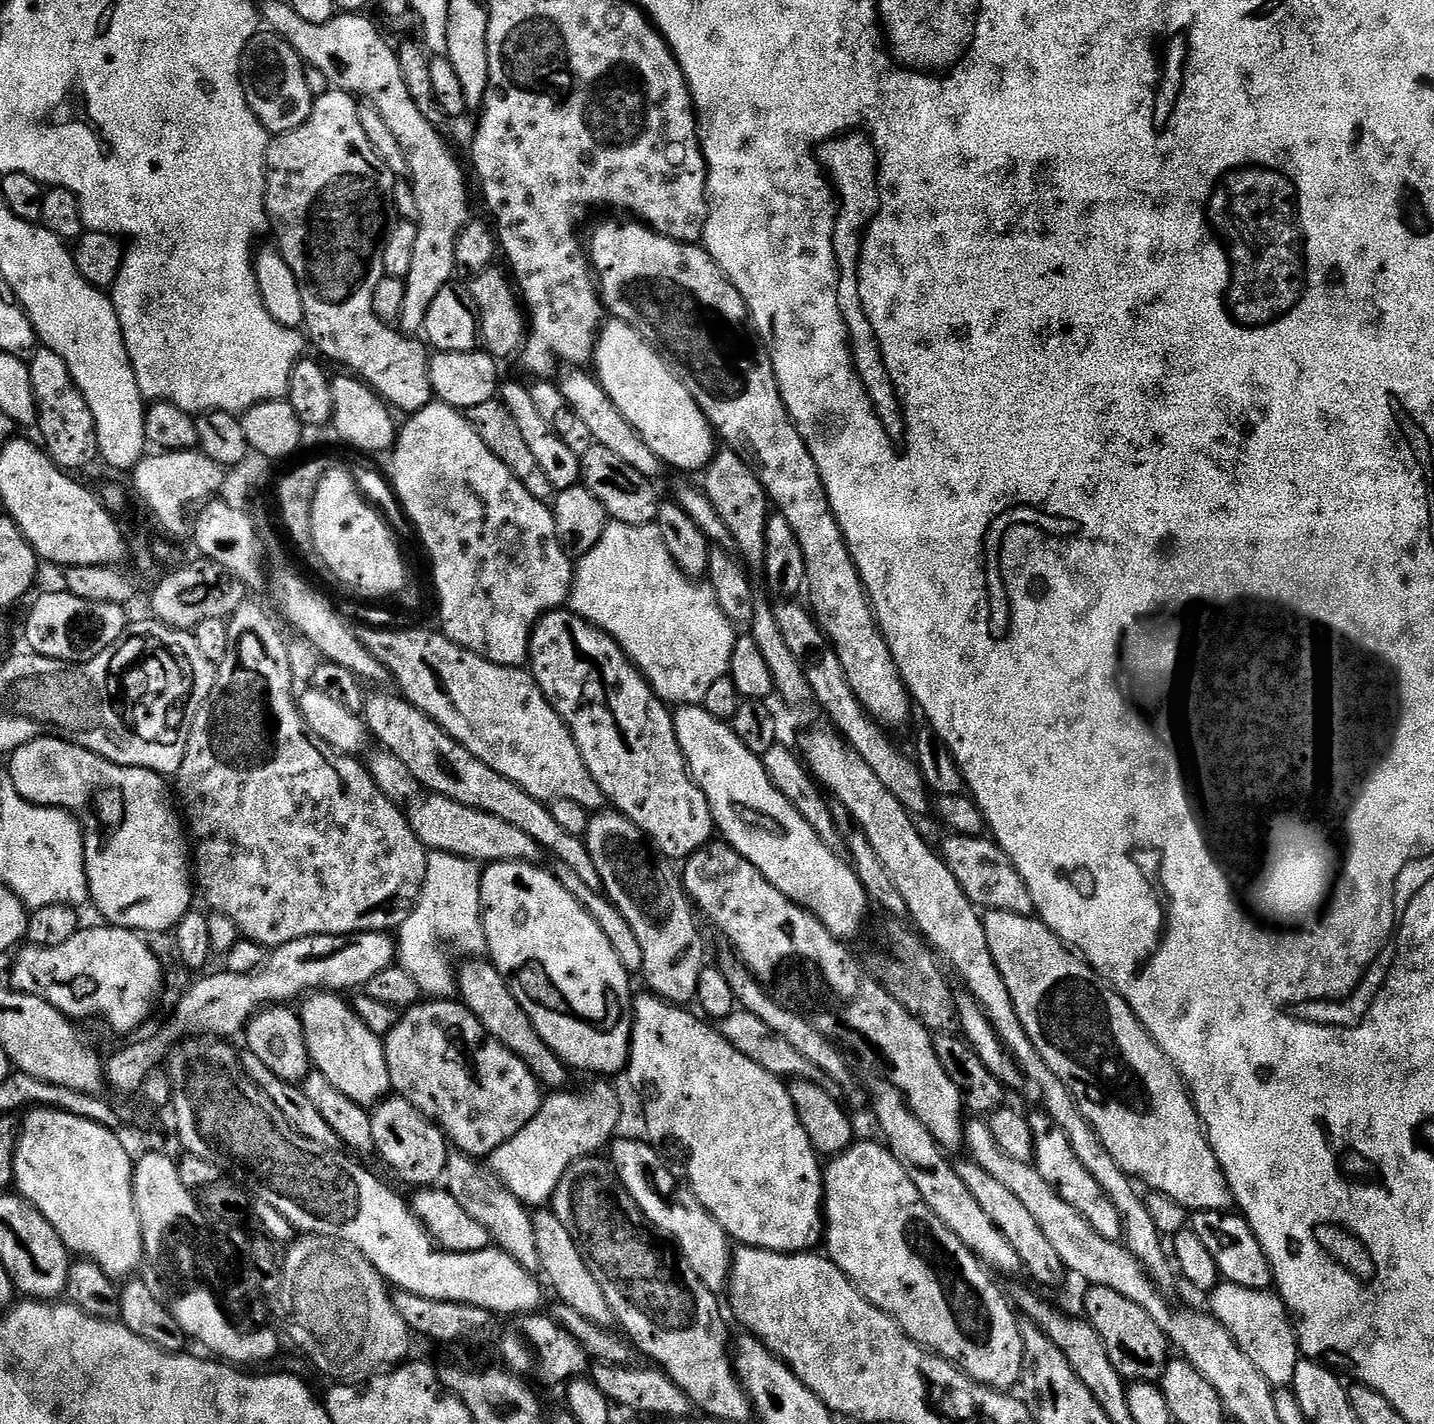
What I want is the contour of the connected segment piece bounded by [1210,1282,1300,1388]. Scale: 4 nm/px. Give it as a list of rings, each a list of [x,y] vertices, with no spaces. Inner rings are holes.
[[[1221,1282],[1212,1289],[1210,1299],[1211,1315],[1232,1335],[1234,1342],[1238,1342],[1242,1354],[1251,1358],[1268,1383],[1276,1388],[1289,1387],[1300,1359],[1299,1341],[1284,1301],[1279,1295],[1268,1290],[1259,1292]]]

